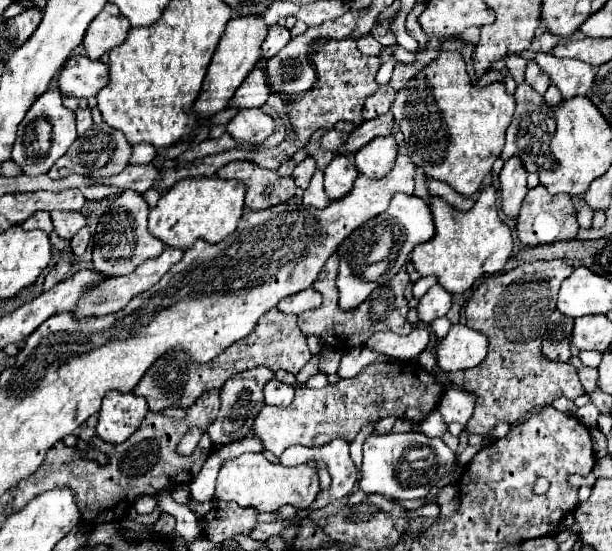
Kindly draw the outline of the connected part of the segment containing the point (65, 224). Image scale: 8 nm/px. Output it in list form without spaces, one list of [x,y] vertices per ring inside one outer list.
[[[53,211],[53,227],[61,239],[71,239],[87,221],[83,213],[77,211]]]

